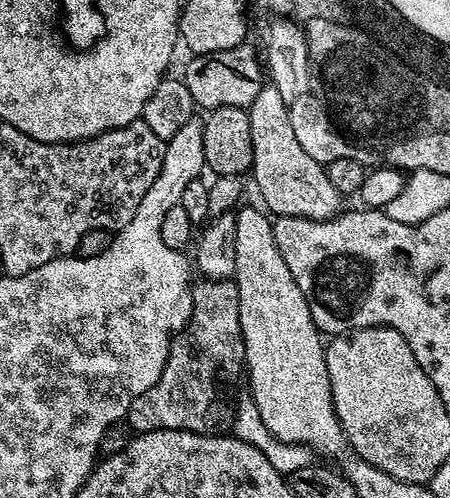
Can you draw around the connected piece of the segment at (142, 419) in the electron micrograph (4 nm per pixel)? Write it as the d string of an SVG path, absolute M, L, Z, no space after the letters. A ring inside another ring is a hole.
M202 278L201 281L205 287L209 287L209 299L201 299L201 284L199 281L194 282L193 308L189 324L174 334L169 346L167 365L163 365L159 381L154 387L147 389L147 393L131 401L127 423L134 432L179 429L194 431L200 435L220 435L232 428L235 414L233 394L236 393L240 383L242 386L245 371L245 342L243 329L239 325L239 293L233 295L236 282L229 287L233 279ZM213 287L229 287L229 299L213 299Z

